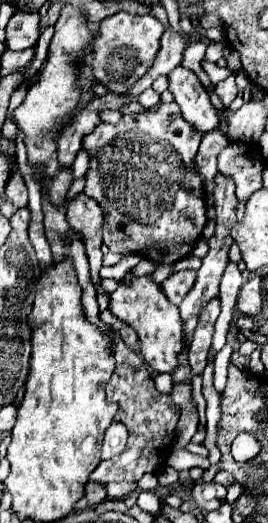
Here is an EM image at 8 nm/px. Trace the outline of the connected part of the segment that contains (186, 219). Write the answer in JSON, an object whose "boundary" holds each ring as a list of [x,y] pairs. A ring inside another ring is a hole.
{"boundary":[[[160,103],[158,111],[122,115],[116,125],[100,123],[92,133],[84,135],[82,147],[90,155],[84,193],[92,197],[104,211],[102,239],[112,253],[140,253],[154,263],[164,265],[172,265],[192,253],[208,219],[202,183],[198,173],[192,171],[200,139],[202,135],[182,119],[176,103]]]}

